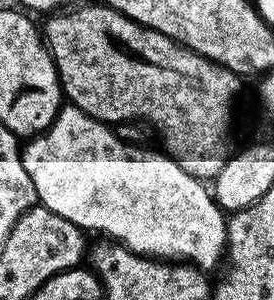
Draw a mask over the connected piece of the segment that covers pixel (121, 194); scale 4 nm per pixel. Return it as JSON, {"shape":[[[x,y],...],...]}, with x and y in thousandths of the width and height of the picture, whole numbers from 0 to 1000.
{"shape":[[[234,350],[215,360],[215,383],[193,403],[193,417],[153,450],[135,450],[95,467],[80,493],[84,547],[91,577],[106,577],[106,603],[120,603],[128,660],[153,687],[179,693],[208,723],[237,723],[237,737],[266,737],[266,750],[292,757],[303,773],[332,777],[350,770],[361,790],[387,790],[394,800],[438,810],[449,823],[467,823],[485,843],[533,850],[558,863],[591,863],[599,870],[664,870],[690,877],[704,890],[726,893],[745,910],[770,910],[785,887],[803,887],[828,833],[828,737],[832,720],[810,690],[785,670],[785,653],[763,633],[759,613],[737,597],[704,590],[661,563],[661,550],[628,530],[620,517],[591,500],[518,503],[507,490],[489,490],[478,477],[460,477],[449,463],[431,463],[416,450],[409,427],[394,413],[372,410],[365,397],[343,397],[310,380],[296,363]]]}

